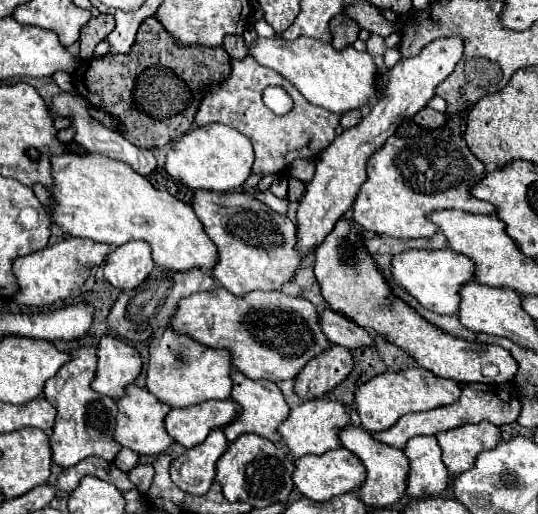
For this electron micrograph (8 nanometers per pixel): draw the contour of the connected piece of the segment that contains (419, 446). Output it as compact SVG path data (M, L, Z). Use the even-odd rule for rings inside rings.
M414 436L404 452L410 460L408 496L428 498L448 486L448 470L442 464L442 448L436 436Z

